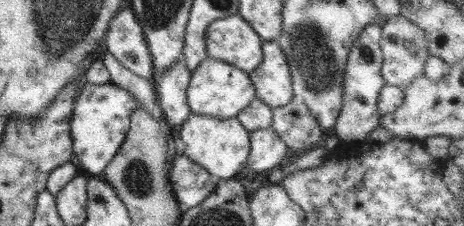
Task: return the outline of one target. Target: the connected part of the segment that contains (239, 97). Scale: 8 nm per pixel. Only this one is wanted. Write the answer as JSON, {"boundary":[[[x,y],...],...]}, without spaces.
{"boundary":[[[208,57],[190,76],[186,95],[188,107],[193,114],[223,119],[235,117],[256,98],[256,90],[249,74],[221,60]]]}

